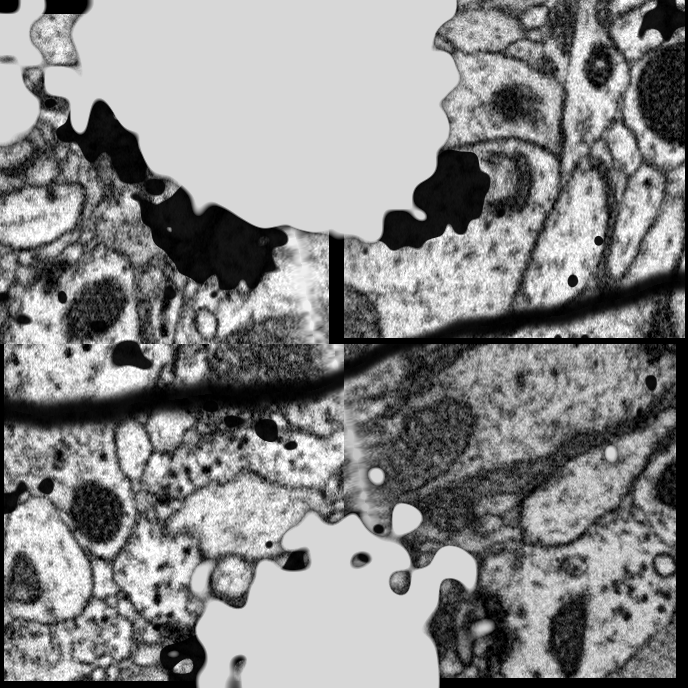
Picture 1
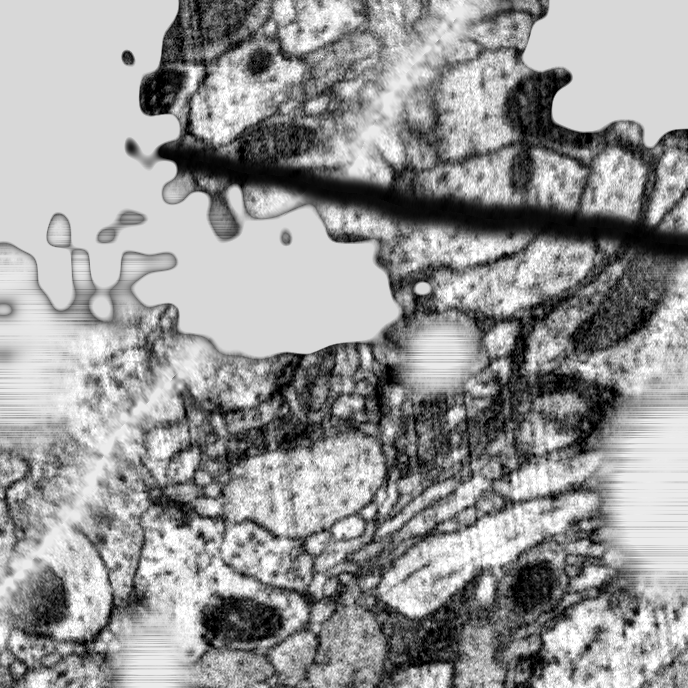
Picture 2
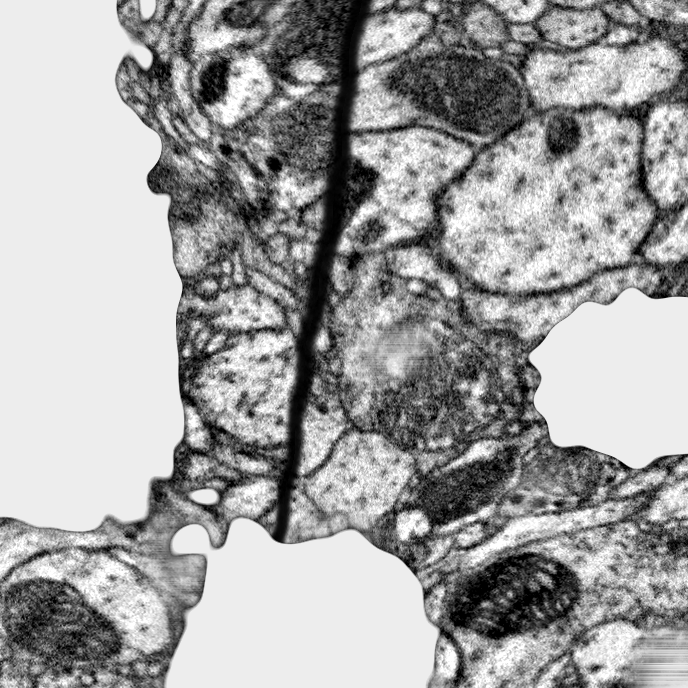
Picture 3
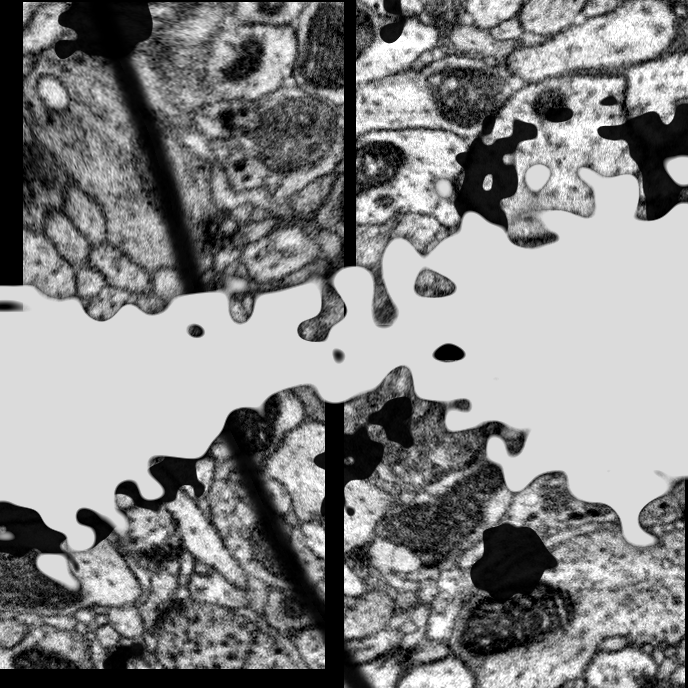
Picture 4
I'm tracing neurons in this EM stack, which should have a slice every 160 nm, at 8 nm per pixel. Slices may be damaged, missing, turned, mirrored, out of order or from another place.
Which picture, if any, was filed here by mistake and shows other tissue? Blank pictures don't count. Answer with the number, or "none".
none

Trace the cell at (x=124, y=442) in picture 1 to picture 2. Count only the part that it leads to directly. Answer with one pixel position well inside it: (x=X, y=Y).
(x=161, y=444)

